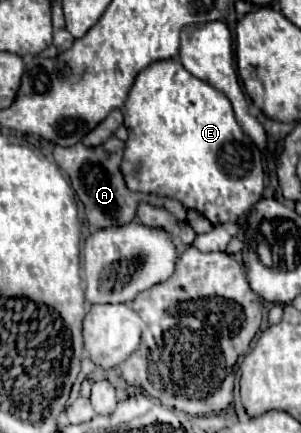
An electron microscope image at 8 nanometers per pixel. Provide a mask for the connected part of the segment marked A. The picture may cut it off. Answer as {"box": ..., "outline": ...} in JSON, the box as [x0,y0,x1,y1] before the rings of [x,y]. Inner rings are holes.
{"box":[54,135,186,229],"outline":[[[114,135],[96,149],[88,149],[82,143],[76,143],[74,147],[60,147],[60,145],[54,147],[54,159],[66,171],[66,175],[72,181],[72,187],[74,187],[76,195],[84,203],[90,227],[92,229],[106,229],[106,227],[116,227],[116,225],[128,225],[136,219],[136,211],[138,211],[140,203],[148,203],[152,207],[166,209],[180,223],[184,223],[186,221],[186,209],[182,207],[180,201],[166,199],[166,197],[156,197],[156,195],[132,193],[126,187],[126,183],[122,179],[122,173],[120,173],[122,151],[124,151],[124,143]]]}

